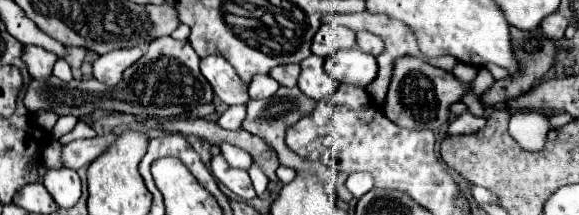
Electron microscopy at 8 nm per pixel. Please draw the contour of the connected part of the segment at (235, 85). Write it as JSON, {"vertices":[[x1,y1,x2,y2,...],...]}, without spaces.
{"vertices":[[207,56,201,60,201,72,207,82,213,86,213,92,219,96,221,102,233,104,247,104,249,94,243,80,235,74,235,68,223,56]]}

